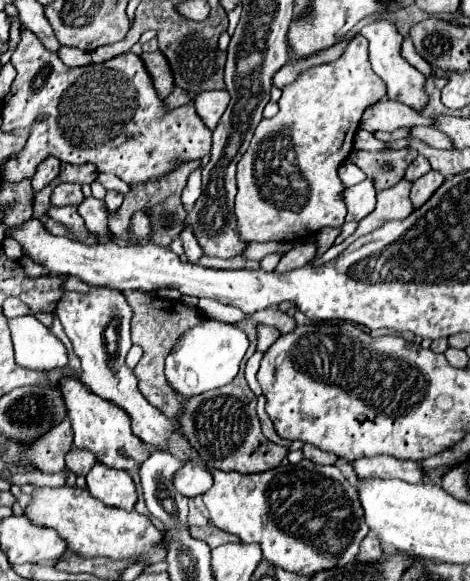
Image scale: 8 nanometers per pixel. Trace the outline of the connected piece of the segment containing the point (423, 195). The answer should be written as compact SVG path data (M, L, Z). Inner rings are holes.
M430 171L430 173L422 175L418 181L414 181L412 191L410 191L410 201L412 201L414 209L424 205L442 183L444 183L444 177L440 173L436 173L436 171Z

